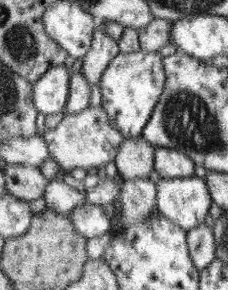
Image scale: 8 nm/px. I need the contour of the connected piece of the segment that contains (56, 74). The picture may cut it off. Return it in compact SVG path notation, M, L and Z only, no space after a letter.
M65 65L47 70L32 85L33 102L41 114L65 112L69 96L70 72Z

